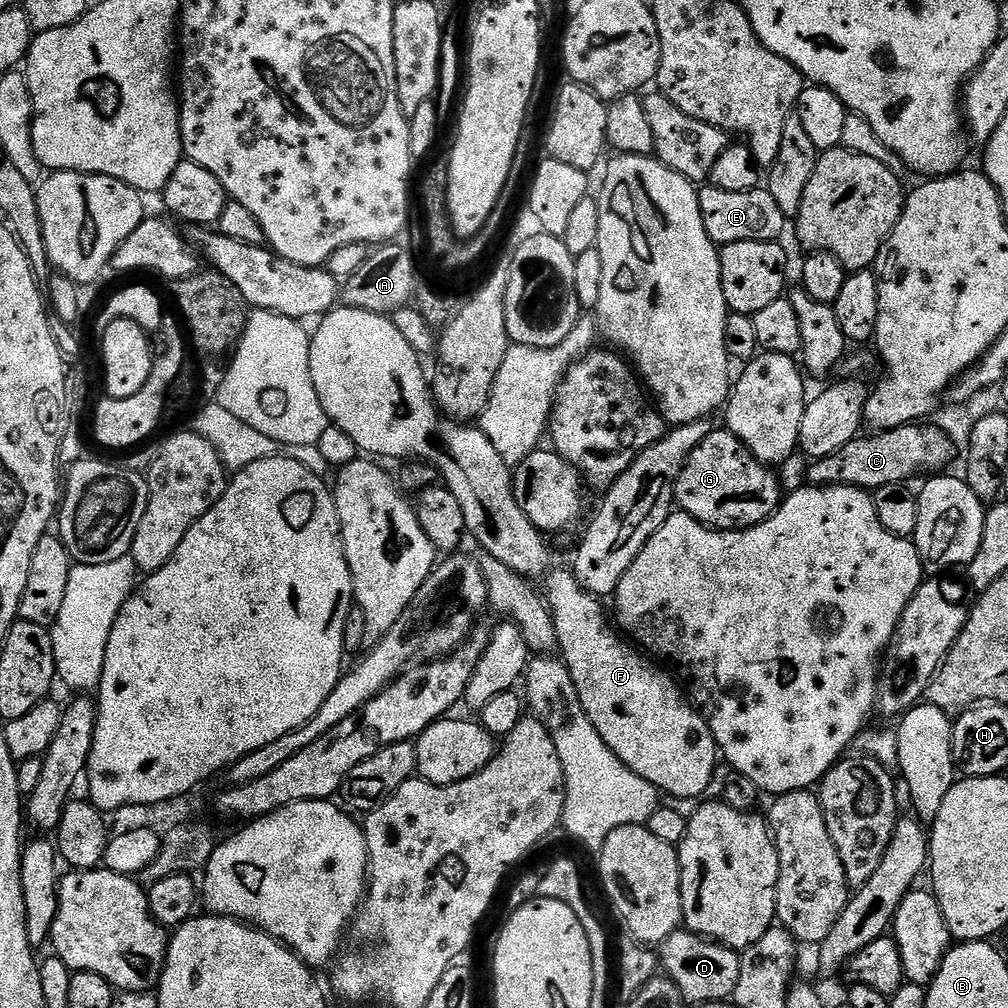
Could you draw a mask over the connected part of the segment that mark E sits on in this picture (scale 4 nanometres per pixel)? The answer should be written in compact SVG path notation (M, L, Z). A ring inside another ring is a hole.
M711 186L704 187L699 189L702 222L706 226L706 234L716 245L763 240L776 242L781 239L780 231L786 224L786 217L782 214L782 210L778 210L778 202L774 202L772 195L763 187L742 194L733 194Z

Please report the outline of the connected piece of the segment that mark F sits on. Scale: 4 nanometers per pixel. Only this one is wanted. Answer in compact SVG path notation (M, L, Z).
M564 568L554 569L544 580L542 596L552 612L559 655L572 675L585 714L590 722L594 722L594 730L602 734L602 742L606 742L606 746L610 746L610 750L614 750L616 757L634 770L634 774L646 778L646 782L653 784L665 797L690 800L703 797L718 765L718 749L708 724L686 699L681 685L663 667L657 666L639 651L636 653L631 643L612 633L604 617L604 608L600 605L603 603L584 591L569 569L568 572Z

